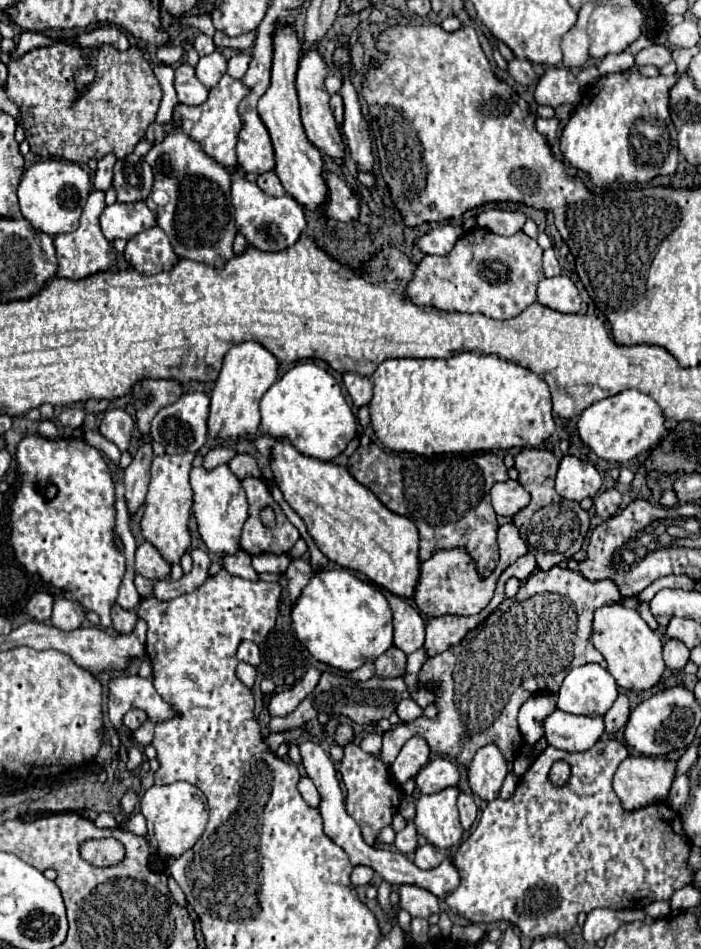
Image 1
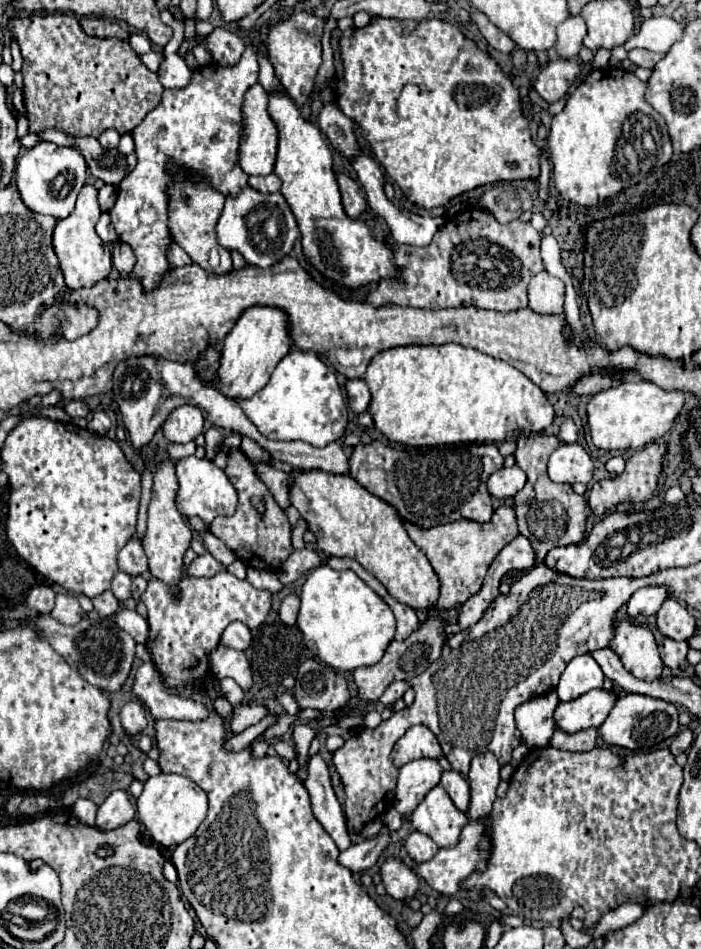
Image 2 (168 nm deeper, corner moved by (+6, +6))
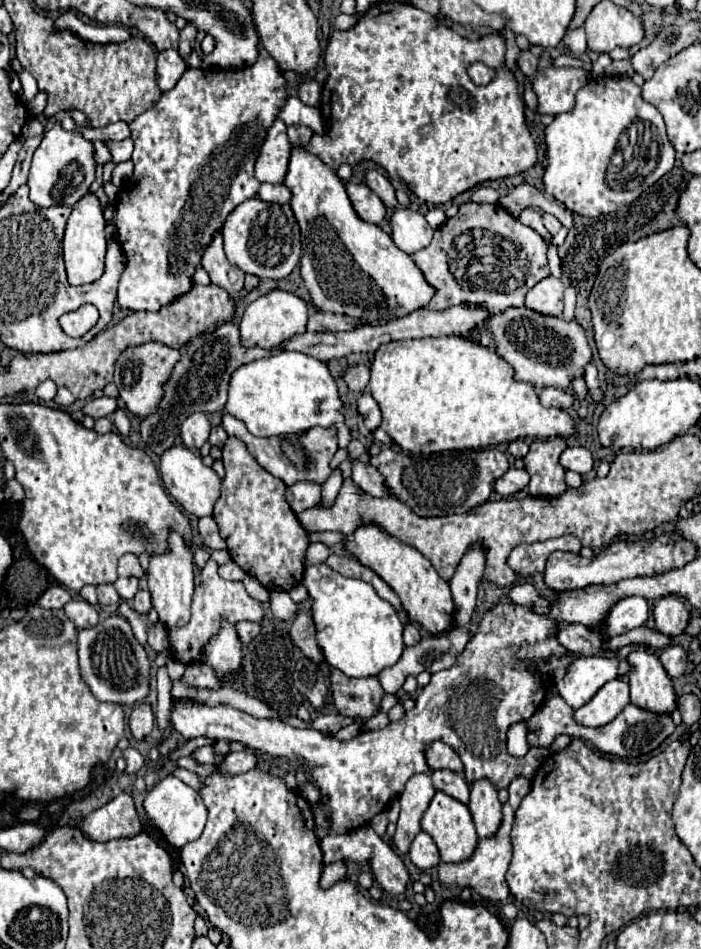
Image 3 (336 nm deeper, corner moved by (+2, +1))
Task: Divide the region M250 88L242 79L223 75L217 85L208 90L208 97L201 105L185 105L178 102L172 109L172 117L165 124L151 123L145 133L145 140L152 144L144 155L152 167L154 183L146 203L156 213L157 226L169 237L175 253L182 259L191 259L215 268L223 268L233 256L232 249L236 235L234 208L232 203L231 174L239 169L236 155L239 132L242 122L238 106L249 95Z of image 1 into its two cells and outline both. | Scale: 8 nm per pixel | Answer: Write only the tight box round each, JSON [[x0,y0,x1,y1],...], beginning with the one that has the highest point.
[[145,75,250,173],[144,132,236,268]]

